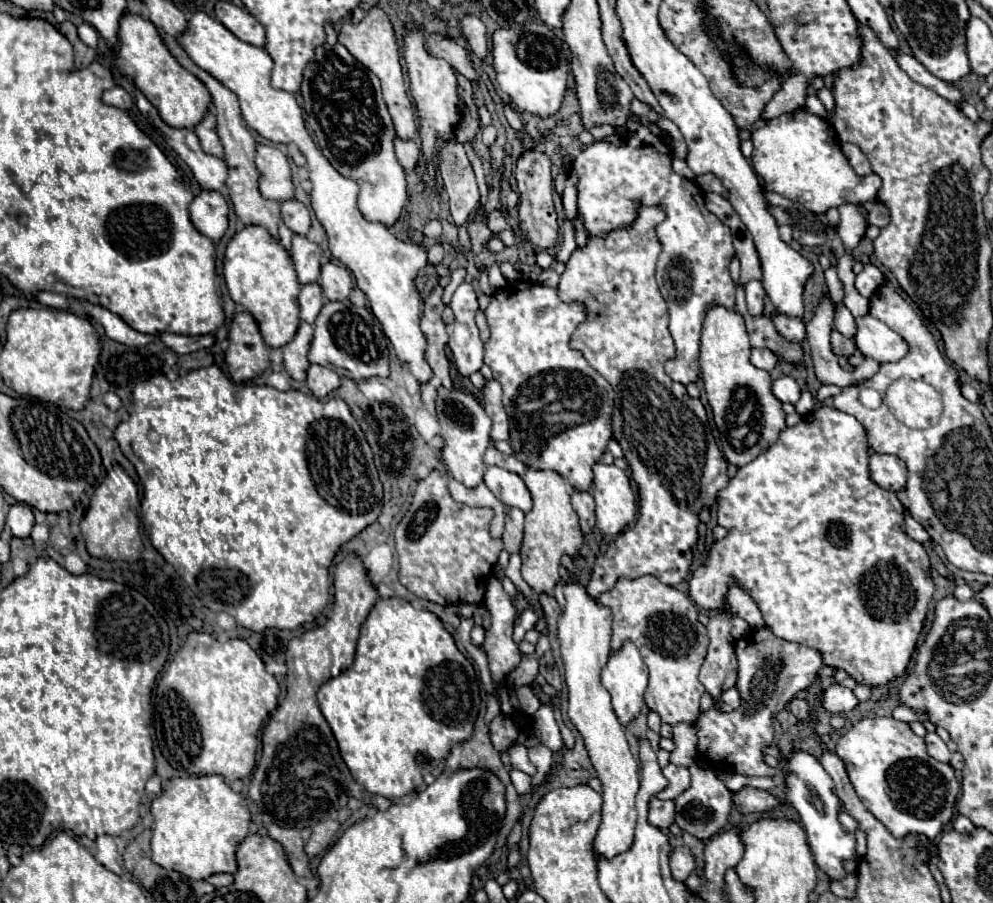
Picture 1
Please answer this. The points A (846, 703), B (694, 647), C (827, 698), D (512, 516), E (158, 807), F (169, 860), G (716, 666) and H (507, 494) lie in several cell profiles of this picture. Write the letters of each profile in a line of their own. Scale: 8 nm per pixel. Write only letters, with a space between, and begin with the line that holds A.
A C
B
D
E F
G
H

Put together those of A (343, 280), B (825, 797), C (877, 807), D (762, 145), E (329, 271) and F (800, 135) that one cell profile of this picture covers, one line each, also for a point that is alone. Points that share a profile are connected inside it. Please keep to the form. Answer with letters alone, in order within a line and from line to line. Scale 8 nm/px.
A E
B
C
D F

